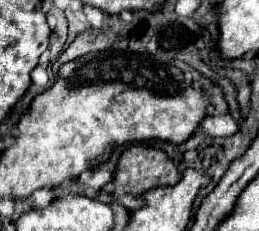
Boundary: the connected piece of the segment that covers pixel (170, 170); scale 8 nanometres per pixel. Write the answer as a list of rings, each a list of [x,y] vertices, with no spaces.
[[[134,145],[134,147],[126,149],[118,159],[114,179],[112,179],[112,185],[114,185],[112,197],[116,199],[116,203],[120,203],[128,211],[138,211],[144,205],[142,195],[146,191],[150,191],[154,187],[174,185],[174,183],[178,183],[178,177],[180,177],[180,169],[176,167],[176,163],[172,165],[172,159],[162,149]]]

